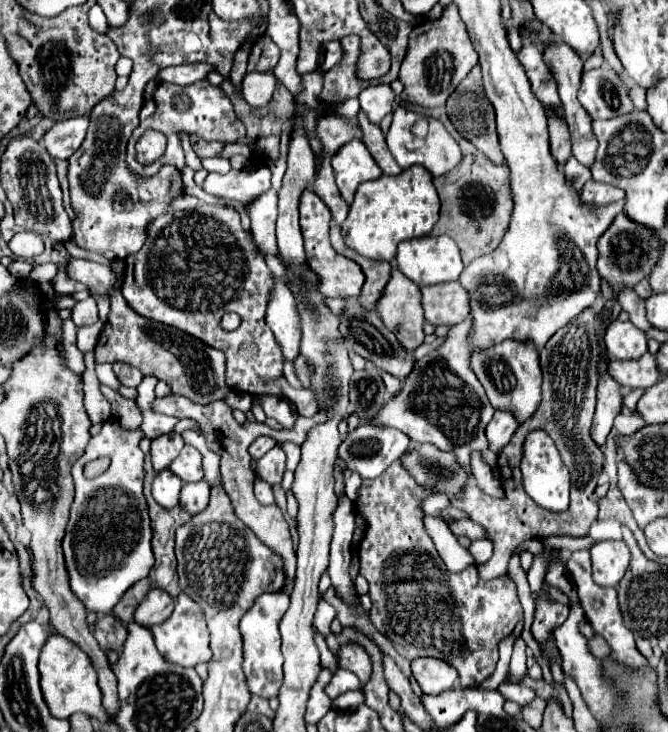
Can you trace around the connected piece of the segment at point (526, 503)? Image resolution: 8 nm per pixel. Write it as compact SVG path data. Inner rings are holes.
M587 309L581 313L573 323L559 329L547 345L539 351L541 355L541 371L543 371L543 395L537 411L521 423L515 431L511 441L507 443L505 457L497 461L499 481L505 491L505 499L493 499L485 495L475 485L465 485L459 497L451 497L451 505L469 513L473 521L483 525L493 539L493 555L487 563L479 565L479 573L483 579L490 581L507 572L509 559L513 551L523 541L535 537L551 537L551 535L571 535L571 537L585 537L589 525L597 519L597 501L593 499L593 491L597 487L597 479L601 475L605 455L603 449L591 439L591 419L595 409L595 387L597 387L597 361L599 361L599 347L595 337L595 311ZM533 429L545 429L551 439L555 441L563 463L569 467L571 473L571 505L563 513L551 513L541 509L522 486L521 441Z

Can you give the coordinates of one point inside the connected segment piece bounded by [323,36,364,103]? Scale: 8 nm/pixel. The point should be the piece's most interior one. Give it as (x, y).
(341, 83)

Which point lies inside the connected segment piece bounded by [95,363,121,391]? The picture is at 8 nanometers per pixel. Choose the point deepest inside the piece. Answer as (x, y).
(105, 374)

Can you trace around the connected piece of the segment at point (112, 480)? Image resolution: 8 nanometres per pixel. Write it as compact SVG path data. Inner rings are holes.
M109 417L101 425L101 433L97 437L91 437L85 453L81 459L73 465L73 479L75 479L75 499L71 505L71 517L67 523L67 533L63 537L63 553L65 553L65 567L71 581L71 591L77 595L77 599L85 605L87 611L95 613L111 613L121 595L139 579L145 579L155 563L153 557L153 531L151 531L151 519L147 513L147 501L143 495L143 451L139 449L139 441L145 439L145 433L137 429L123 429L119 419ZM97 457L109 457L111 465L109 469L95 477L87 479L83 475L83 467L87 461Z

